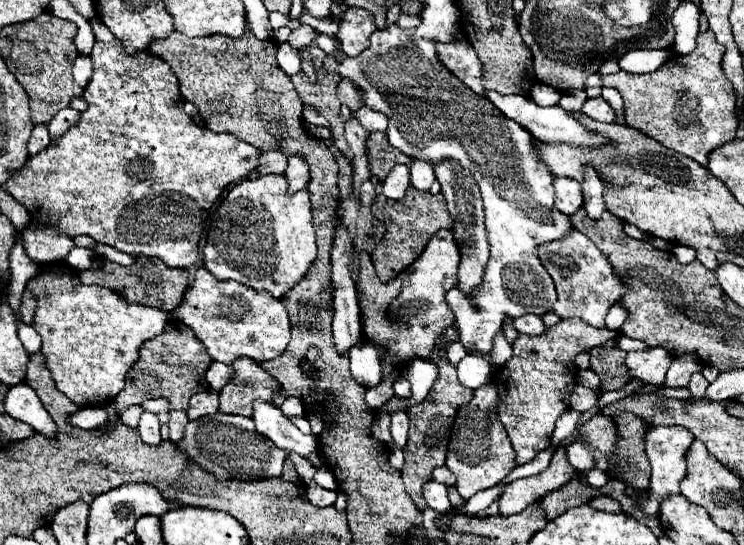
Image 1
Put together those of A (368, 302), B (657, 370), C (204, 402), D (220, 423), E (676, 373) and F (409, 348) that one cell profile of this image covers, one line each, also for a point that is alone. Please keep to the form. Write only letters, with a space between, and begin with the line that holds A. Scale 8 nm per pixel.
A F
B
C
D
E

